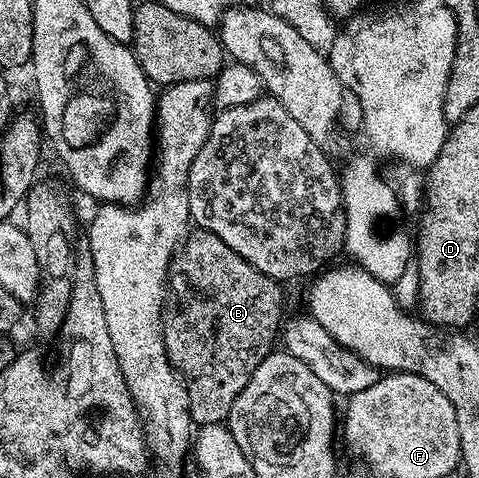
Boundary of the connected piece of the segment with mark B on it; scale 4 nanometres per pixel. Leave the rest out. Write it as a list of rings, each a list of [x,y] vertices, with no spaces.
[[[192,230],[189,231],[188,237],[185,238],[183,244],[176,249],[176,255],[172,258],[172,265],[168,268],[166,288],[170,293],[170,303],[165,307],[162,317],[164,322],[164,345],[170,362],[184,379],[184,384],[188,388],[187,397],[190,399],[190,414],[193,423],[201,427],[225,423],[231,417],[233,404],[237,400],[238,394],[242,394],[242,390],[246,390],[246,382],[250,382],[254,370],[258,370],[258,362],[262,362],[273,352],[275,344],[272,343],[275,340],[277,343],[278,333],[282,328],[280,315],[284,312],[284,292],[280,289],[283,288],[281,281],[270,278],[266,274],[262,274],[262,270],[250,266],[250,262],[246,262],[246,258],[242,258],[242,254],[234,254],[234,250],[230,250],[230,246],[226,246],[226,242],[222,242],[222,238],[218,238],[218,234],[210,234],[203,230]]]

